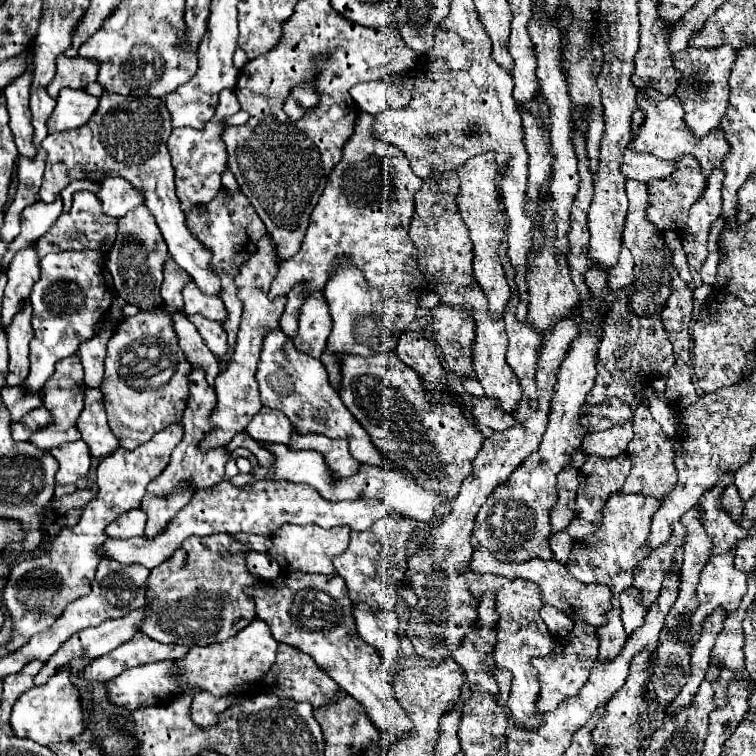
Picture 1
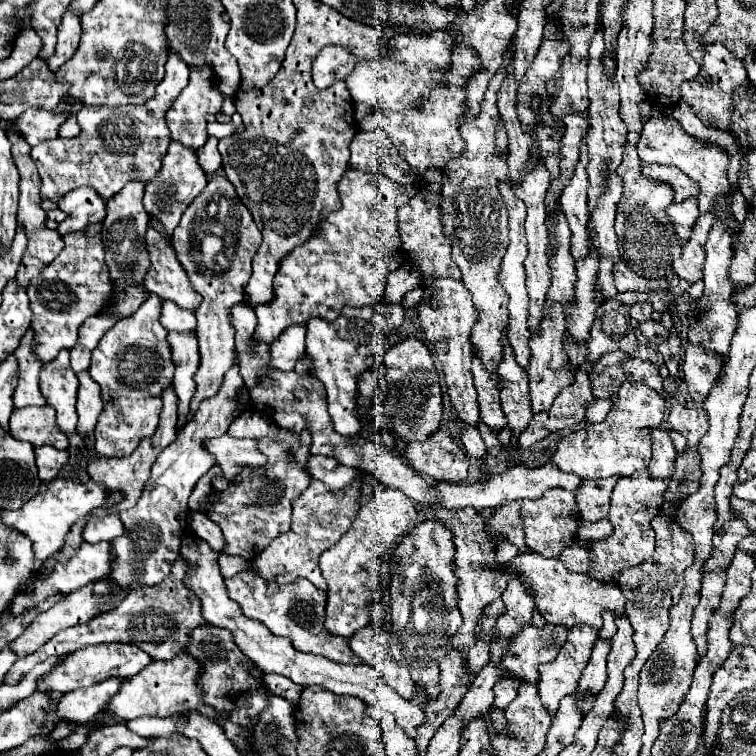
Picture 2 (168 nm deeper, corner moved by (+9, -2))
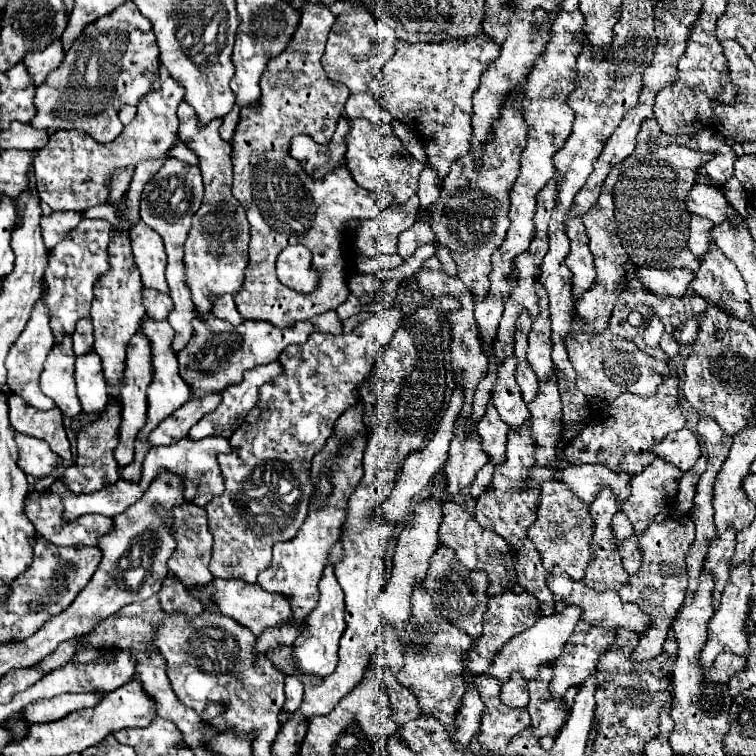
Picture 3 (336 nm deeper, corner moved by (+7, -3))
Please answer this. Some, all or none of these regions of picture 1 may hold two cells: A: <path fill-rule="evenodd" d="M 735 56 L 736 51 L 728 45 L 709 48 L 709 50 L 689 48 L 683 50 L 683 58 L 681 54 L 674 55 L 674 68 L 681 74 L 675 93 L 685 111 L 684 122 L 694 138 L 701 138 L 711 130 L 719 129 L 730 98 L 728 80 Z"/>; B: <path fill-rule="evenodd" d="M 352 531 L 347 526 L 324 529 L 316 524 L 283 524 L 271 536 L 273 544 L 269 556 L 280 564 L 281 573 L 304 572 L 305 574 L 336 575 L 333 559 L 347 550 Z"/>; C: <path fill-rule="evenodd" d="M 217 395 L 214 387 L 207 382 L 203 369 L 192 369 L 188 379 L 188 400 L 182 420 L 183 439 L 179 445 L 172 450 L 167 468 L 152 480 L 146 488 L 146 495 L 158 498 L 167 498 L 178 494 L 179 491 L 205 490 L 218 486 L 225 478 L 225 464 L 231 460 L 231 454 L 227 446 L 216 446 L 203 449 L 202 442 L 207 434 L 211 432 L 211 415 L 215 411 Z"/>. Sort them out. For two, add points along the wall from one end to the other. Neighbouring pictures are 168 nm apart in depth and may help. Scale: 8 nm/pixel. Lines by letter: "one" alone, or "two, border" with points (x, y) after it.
A: one
B: one
C: one

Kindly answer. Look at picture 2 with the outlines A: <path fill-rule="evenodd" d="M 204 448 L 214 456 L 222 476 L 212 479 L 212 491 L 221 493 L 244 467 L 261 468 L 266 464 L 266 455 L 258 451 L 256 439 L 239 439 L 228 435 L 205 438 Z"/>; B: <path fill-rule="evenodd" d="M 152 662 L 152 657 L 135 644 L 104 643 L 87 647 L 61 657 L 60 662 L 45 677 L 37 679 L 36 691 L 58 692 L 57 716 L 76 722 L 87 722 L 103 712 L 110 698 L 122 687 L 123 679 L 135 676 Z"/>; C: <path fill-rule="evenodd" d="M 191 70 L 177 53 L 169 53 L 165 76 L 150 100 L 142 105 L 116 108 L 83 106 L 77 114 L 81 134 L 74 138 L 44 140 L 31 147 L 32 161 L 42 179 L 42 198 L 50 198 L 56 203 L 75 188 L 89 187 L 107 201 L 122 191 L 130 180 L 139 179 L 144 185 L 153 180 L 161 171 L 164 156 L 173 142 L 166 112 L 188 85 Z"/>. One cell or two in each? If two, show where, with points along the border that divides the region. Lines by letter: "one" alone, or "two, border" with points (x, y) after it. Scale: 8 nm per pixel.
A: one
B: two, border (123, 678), (115, 676), (60, 695)
C: one

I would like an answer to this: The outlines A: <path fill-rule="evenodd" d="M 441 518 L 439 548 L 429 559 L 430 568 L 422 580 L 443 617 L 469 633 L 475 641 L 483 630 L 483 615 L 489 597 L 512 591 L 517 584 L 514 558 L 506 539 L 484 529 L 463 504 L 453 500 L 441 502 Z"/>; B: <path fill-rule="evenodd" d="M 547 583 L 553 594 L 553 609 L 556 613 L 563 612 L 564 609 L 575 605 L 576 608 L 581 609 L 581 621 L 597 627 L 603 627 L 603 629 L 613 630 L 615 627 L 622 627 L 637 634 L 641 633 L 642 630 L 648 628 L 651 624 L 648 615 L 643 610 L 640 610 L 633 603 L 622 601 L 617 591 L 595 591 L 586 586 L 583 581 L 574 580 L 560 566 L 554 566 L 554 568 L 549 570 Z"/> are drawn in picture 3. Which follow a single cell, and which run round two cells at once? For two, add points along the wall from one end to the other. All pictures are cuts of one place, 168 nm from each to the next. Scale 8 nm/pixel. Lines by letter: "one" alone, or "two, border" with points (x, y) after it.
A: two, border (439, 546), (448, 547), (461, 564), (484, 574), (487, 581), (484, 593), (488, 597)
B: one

